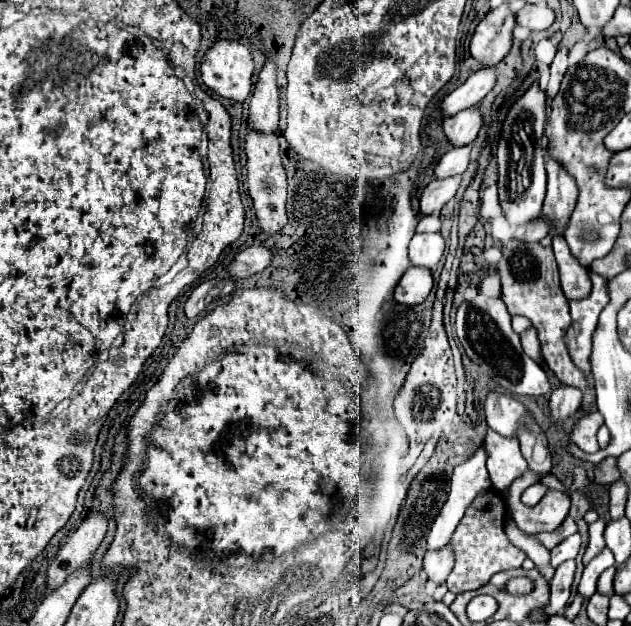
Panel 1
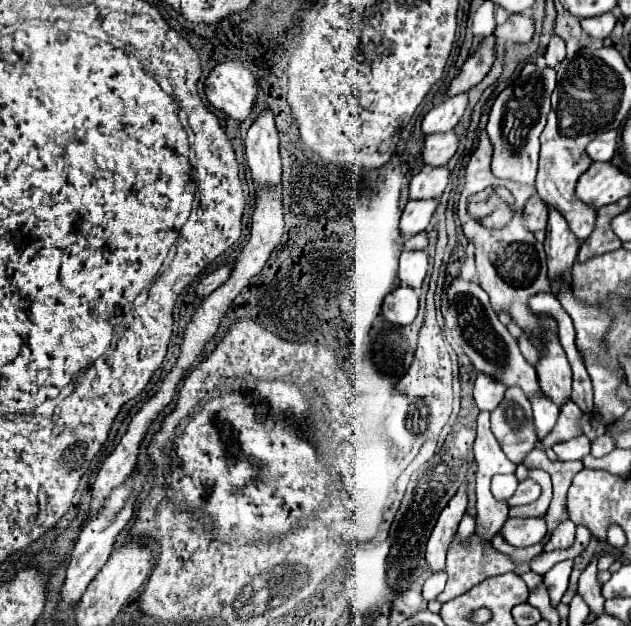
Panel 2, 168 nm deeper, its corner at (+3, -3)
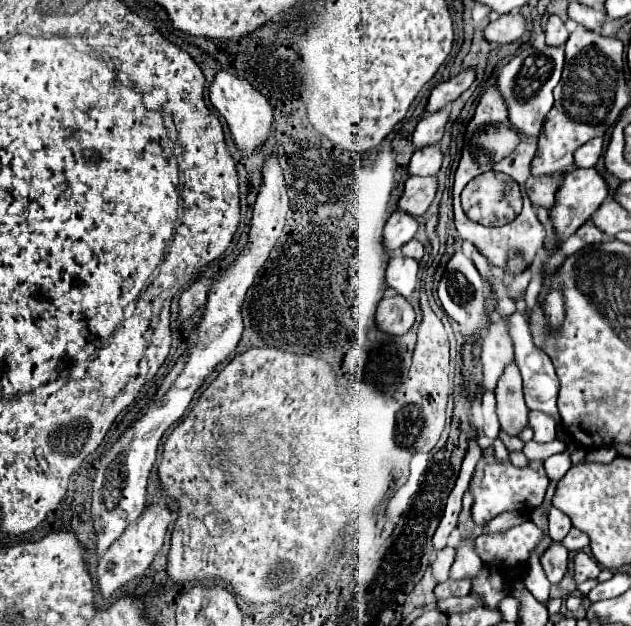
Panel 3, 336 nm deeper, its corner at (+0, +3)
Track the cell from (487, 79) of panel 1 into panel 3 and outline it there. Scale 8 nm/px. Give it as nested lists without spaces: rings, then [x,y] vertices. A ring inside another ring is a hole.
[[[441,109],[441,111],[429,113],[427,117],[423,117],[419,121],[419,125],[415,127],[413,145],[417,149],[421,149],[421,147],[427,147],[427,145],[439,143],[441,137],[443,137],[443,133],[445,133],[447,121],[449,121],[449,109]]]

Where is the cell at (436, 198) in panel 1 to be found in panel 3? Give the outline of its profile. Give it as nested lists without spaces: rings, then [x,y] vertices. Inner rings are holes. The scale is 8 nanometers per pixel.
[[[397,209],[389,217],[389,221],[385,225],[385,231],[383,231],[383,241],[385,241],[387,251],[401,249],[407,241],[411,241],[415,237],[417,229],[419,229],[419,219],[415,219],[409,213],[403,213],[401,209]]]

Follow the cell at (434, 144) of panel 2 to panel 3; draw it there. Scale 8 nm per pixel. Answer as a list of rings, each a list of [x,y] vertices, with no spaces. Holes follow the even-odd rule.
[[[427,145],[427,149],[417,149],[409,163],[409,175],[437,175],[443,163],[443,153],[439,145]]]

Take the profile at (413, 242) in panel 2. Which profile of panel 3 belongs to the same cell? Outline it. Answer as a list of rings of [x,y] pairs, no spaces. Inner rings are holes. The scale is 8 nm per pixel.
[[[411,239],[407,245],[403,245],[403,247],[401,247],[401,253],[403,253],[403,255],[407,255],[407,257],[421,259],[421,257],[423,257],[423,253],[425,253],[425,249],[423,249],[423,243],[421,243],[421,241]]]

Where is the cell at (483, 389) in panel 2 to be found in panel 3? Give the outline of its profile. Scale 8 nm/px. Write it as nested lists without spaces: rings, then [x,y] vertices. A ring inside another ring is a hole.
[[[501,319],[491,325],[491,333],[487,333],[487,337],[483,339],[481,387],[485,391],[495,391],[497,381],[503,375],[503,369],[511,363],[511,359],[513,359],[513,341],[507,333],[507,323]]]

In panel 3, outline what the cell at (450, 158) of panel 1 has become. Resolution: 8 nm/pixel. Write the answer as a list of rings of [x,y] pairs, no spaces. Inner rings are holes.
[[[413,175],[413,177],[409,177],[405,183],[405,191],[399,199],[399,209],[411,213],[413,217],[421,217],[431,205],[431,201],[437,193],[437,185],[439,185],[437,175],[429,175],[429,177]]]

